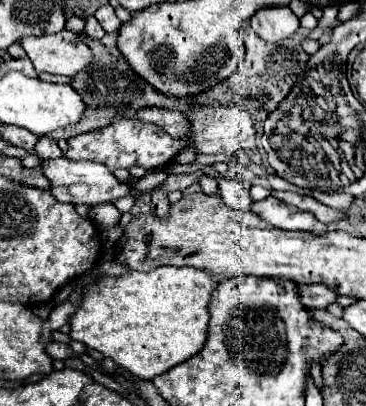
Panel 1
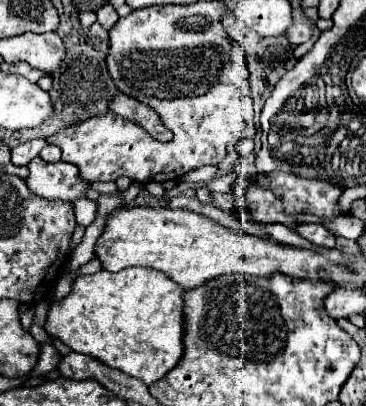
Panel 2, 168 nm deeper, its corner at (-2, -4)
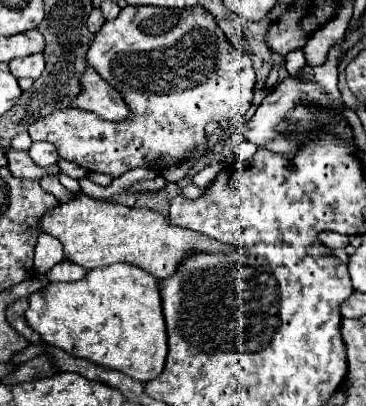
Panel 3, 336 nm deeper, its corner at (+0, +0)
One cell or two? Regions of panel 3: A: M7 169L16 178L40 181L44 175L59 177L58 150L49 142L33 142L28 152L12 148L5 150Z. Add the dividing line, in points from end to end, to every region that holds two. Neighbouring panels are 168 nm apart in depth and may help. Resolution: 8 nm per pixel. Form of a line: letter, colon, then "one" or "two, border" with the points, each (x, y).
A: two, border (27, 152), (39, 166), (47, 167), (55, 164)

